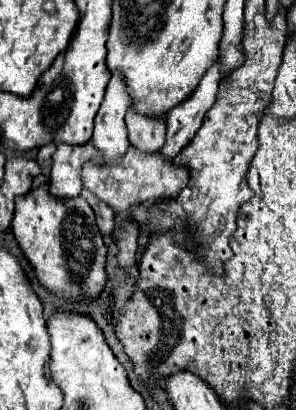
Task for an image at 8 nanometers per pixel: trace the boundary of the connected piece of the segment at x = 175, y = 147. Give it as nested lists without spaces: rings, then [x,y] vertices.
[[[216,63],[208,69],[208,73],[200,81],[198,89],[184,103],[176,105],[168,113],[166,145],[160,151],[166,161],[172,161],[184,149],[184,145],[188,145],[192,141],[192,137],[200,129],[206,111],[216,103],[218,83],[220,83],[220,71],[218,71],[218,63]]]

